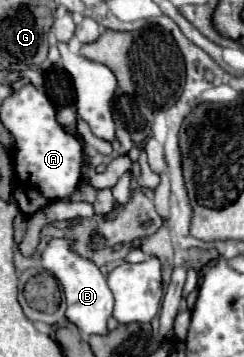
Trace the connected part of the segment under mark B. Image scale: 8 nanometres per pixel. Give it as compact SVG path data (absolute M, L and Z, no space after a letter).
M53 238L41 252L41 266L49 270L61 284L67 302L67 320L71 320L81 332L107 334L107 320L113 312L113 294L107 286L107 278L101 274L97 264L71 250L71 240Z

